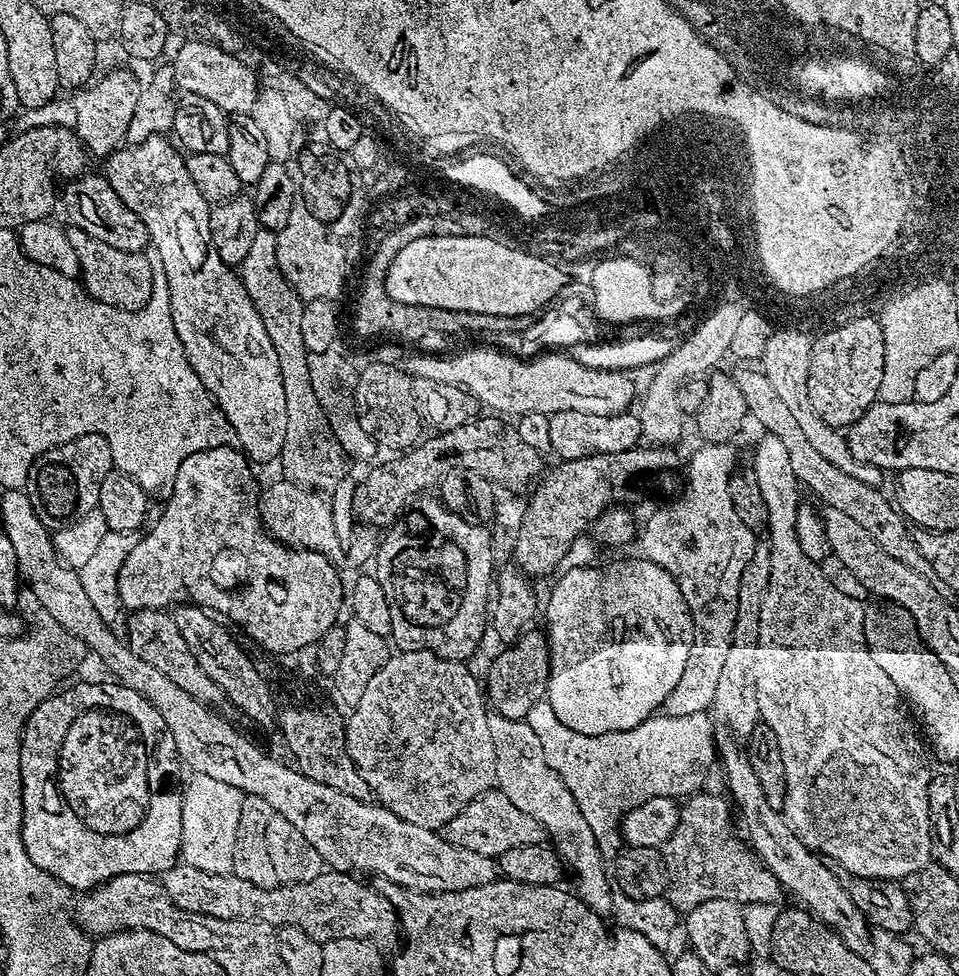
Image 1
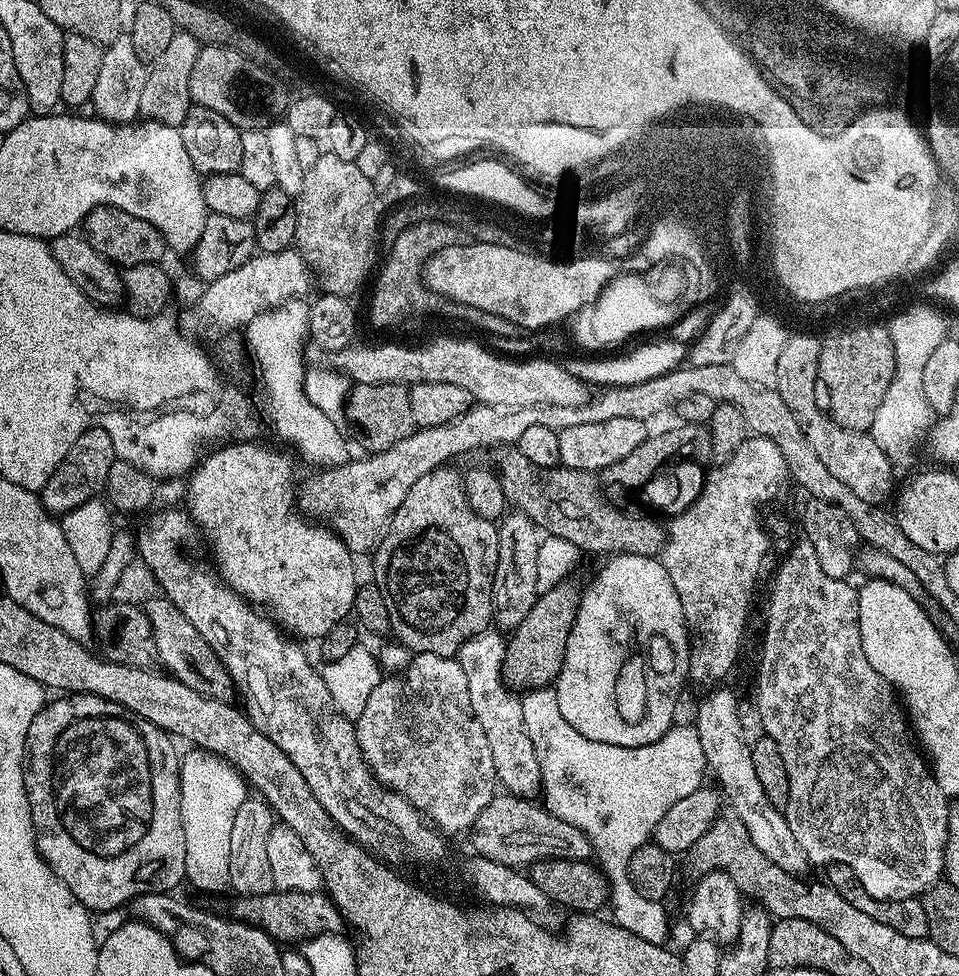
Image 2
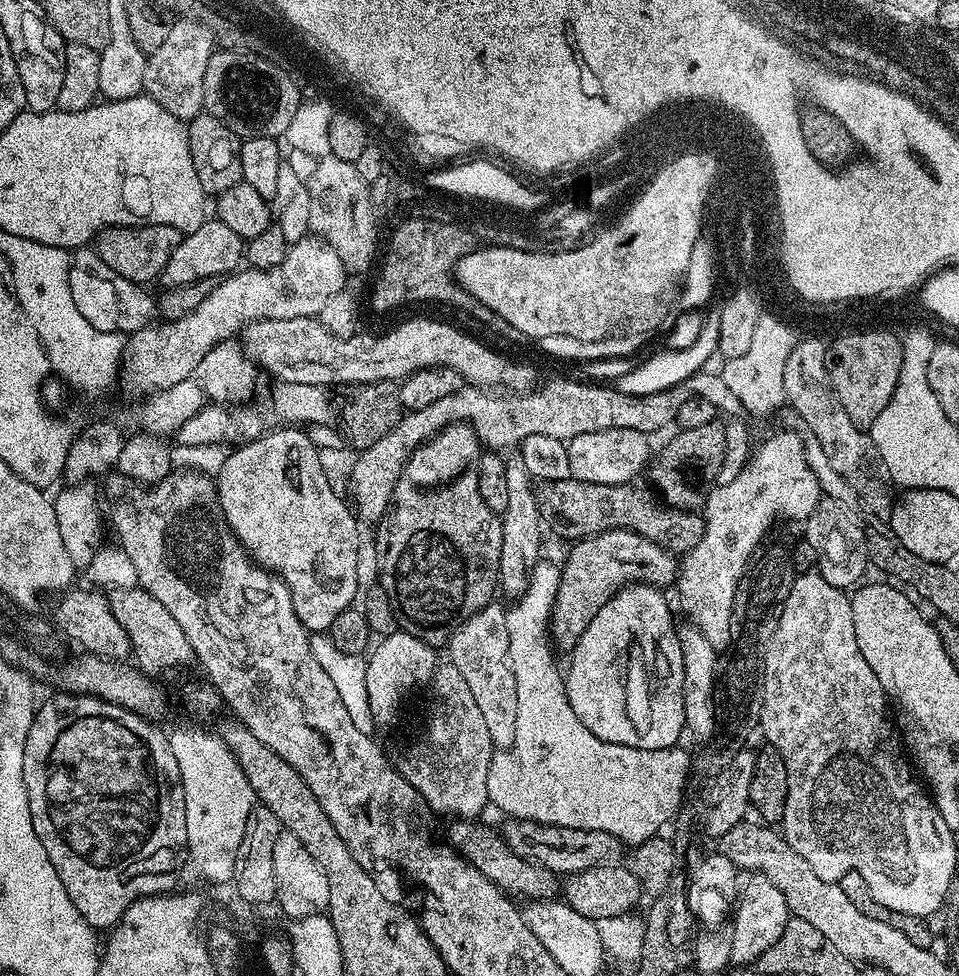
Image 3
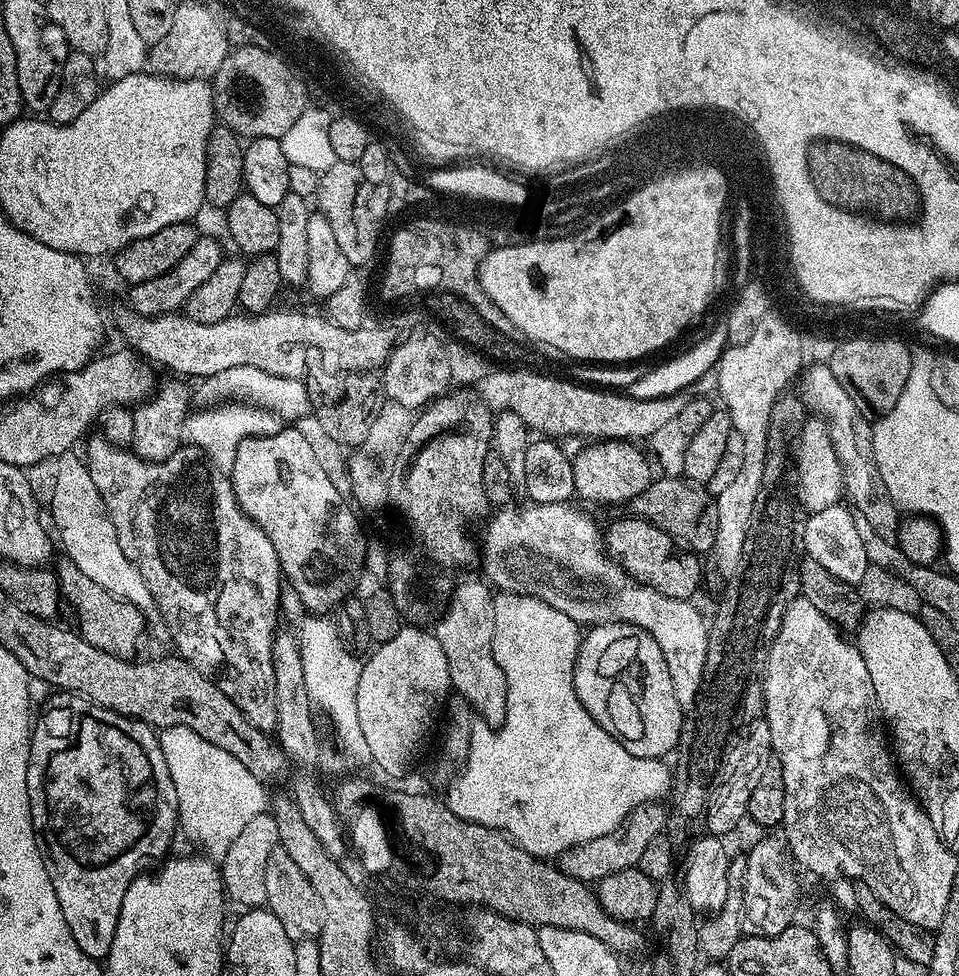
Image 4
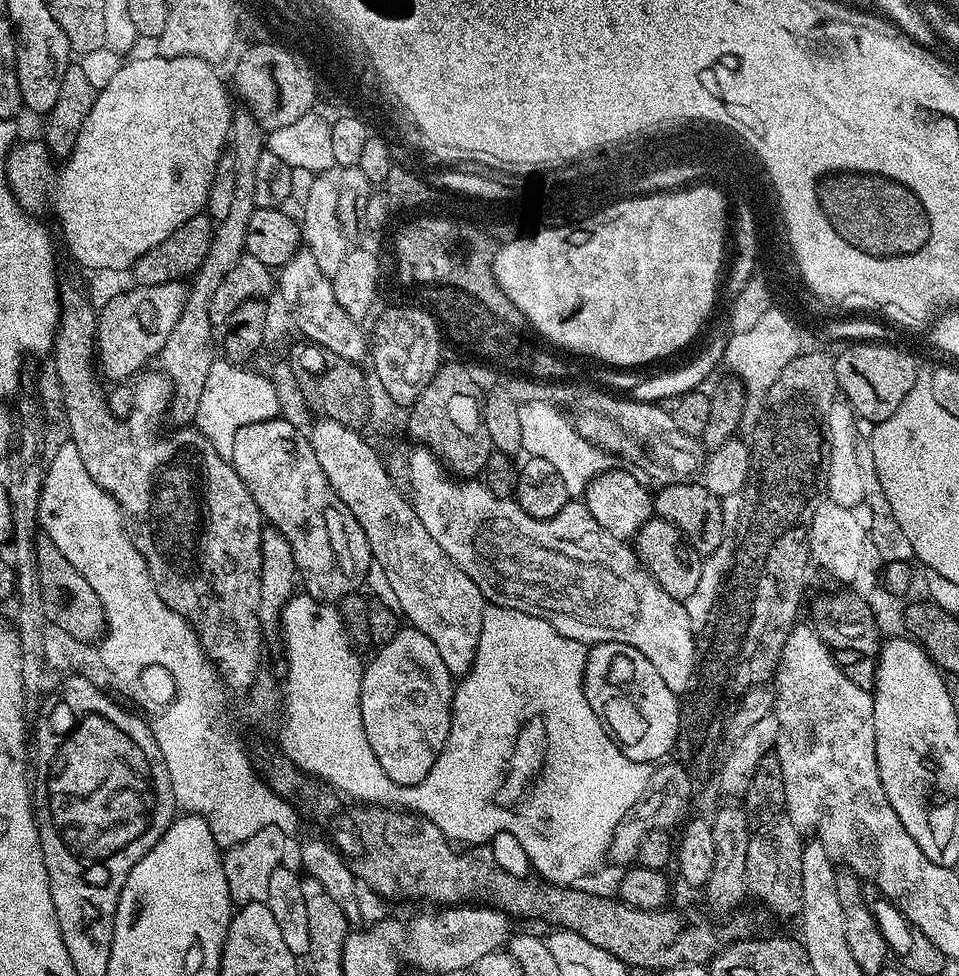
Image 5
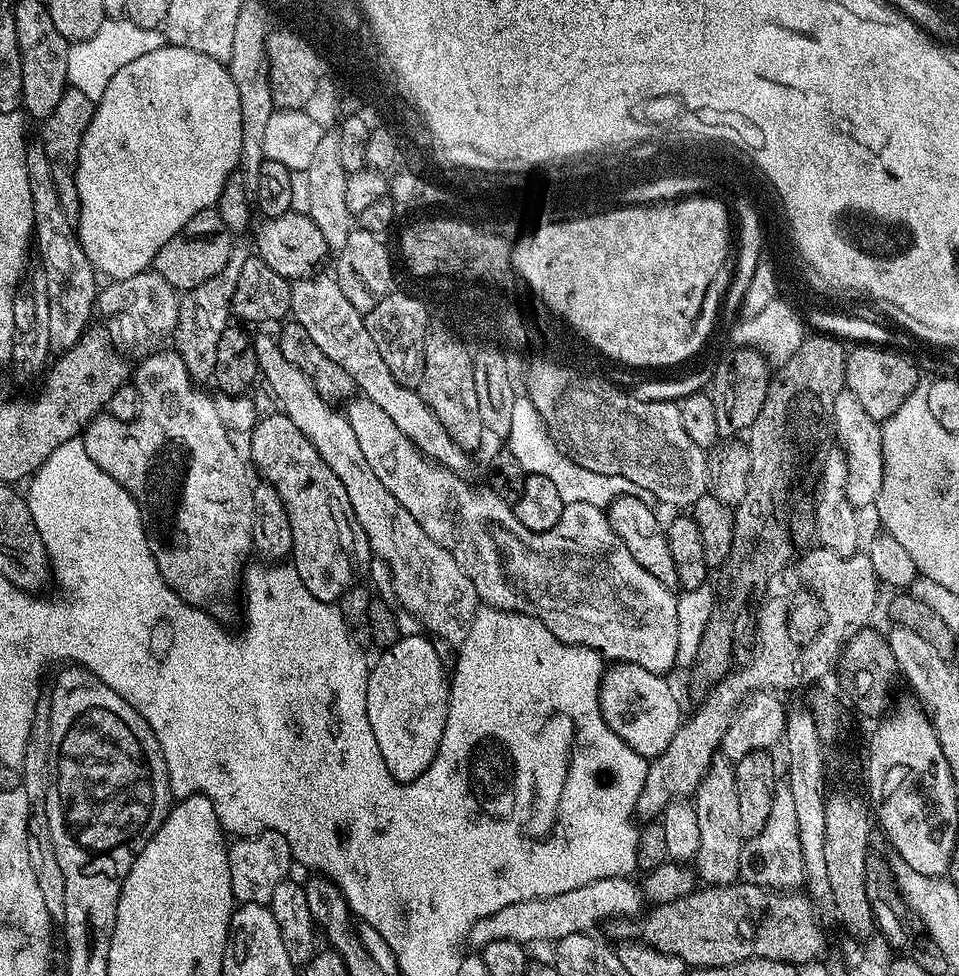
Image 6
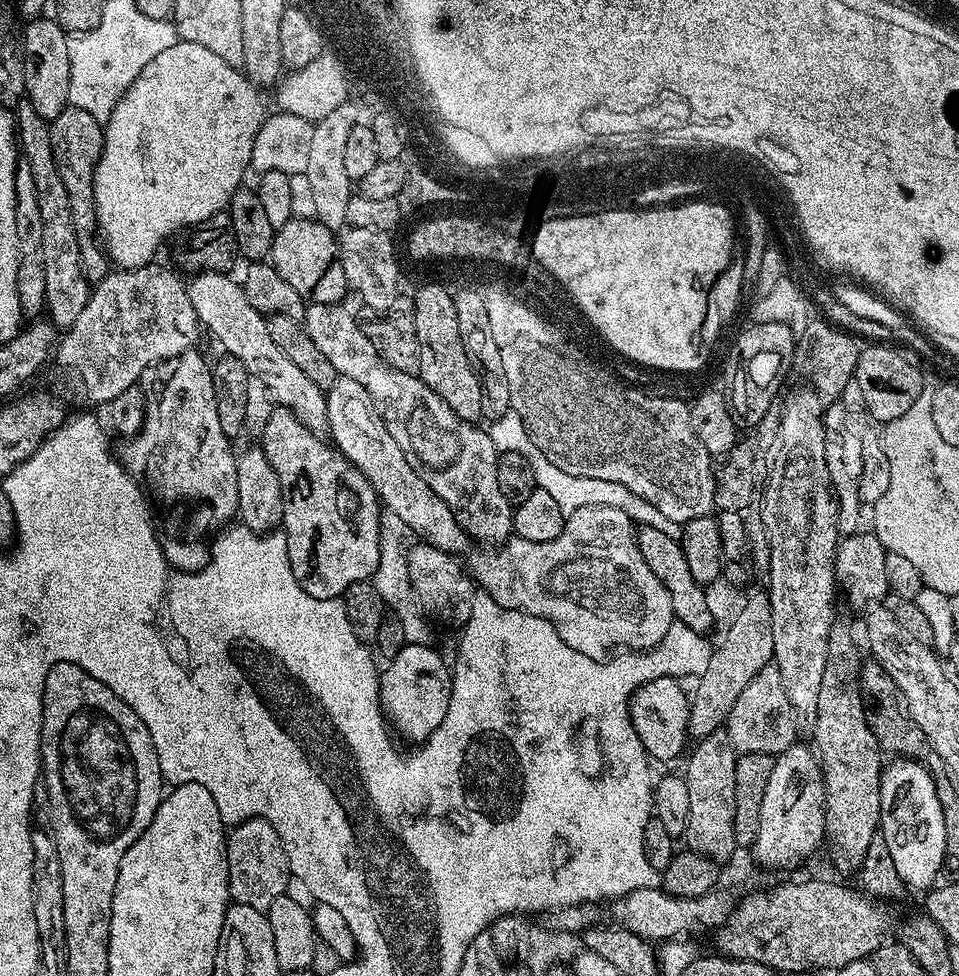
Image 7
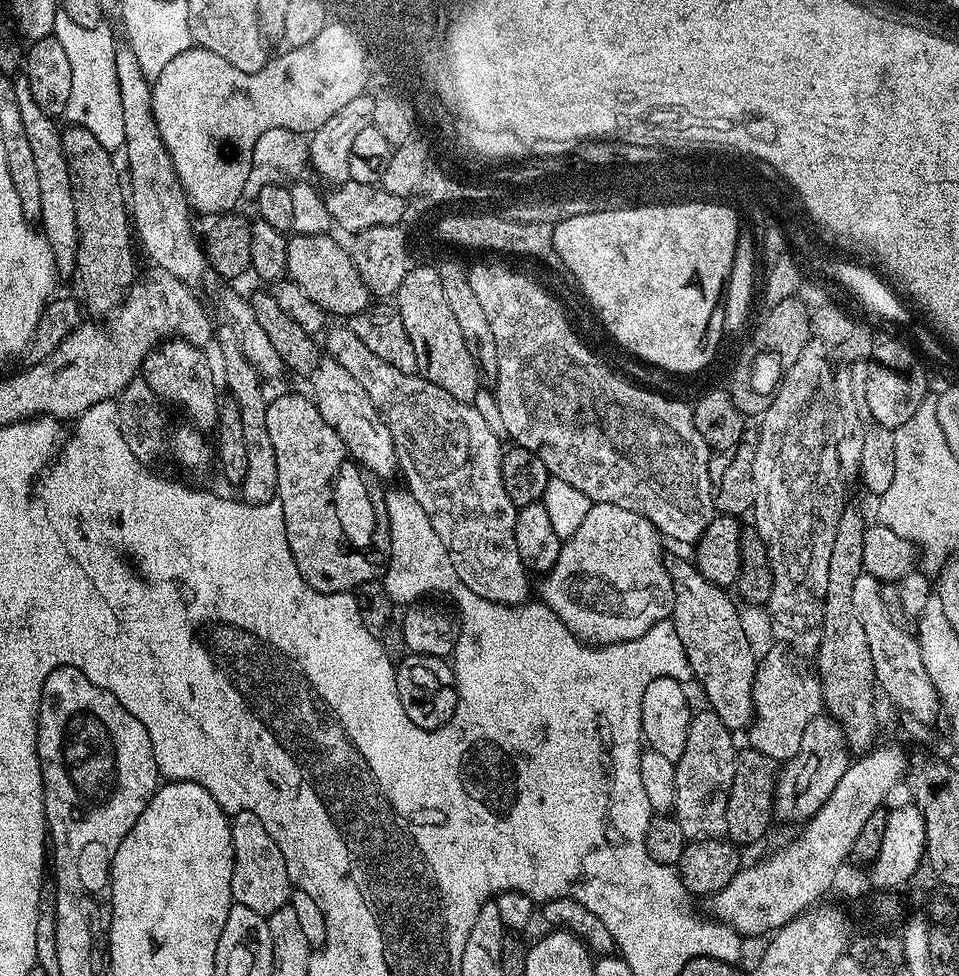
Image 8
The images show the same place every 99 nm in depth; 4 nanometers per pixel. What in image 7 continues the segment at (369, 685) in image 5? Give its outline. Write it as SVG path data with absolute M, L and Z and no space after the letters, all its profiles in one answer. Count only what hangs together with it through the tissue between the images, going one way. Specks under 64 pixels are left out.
M407 644L398 654L387 661L386 670L380 675L380 704L385 717L411 743L421 744L428 739L434 730L443 727L446 712L449 710L450 694L452 693L452 672L433 647L428 648L417 644Z

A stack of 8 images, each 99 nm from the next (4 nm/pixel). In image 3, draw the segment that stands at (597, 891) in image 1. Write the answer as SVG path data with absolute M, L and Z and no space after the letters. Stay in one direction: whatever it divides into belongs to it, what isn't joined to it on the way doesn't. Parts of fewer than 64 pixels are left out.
M493 602L452 631L446 641L447 659L458 666L458 674L466 681L474 703L486 722L493 749L507 750L514 742L514 726L518 714L518 690L514 682L514 670L508 660L508 635L506 634L505 605Z

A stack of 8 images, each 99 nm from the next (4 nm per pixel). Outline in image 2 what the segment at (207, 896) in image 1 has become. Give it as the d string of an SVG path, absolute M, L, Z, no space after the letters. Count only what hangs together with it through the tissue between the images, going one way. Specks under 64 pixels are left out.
M323 891L318 892L267 892L264 896L237 895L231 915L241 924L255 926L280 942L311 938L324 932L343 933L346 921L336 909L335 902Z

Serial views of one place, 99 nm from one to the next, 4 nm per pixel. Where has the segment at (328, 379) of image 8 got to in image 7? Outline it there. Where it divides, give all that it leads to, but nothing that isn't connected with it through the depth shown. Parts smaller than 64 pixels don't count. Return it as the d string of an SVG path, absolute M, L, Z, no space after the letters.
M337 376L335 382L326 390L326 395L328 398L326 414L328 415L328 432L331 443L339 448L341 454L368 479L370 486L376 491L381 505L387 511L398 514L398 518L402 518L405 529L409 533L417 532L420 535L417 537L423 543L433 544L434 547L441 548L443 552L449 554L461 554L460 552L466 551L470 537L460 527L456 513L450 506L446 506L446 502L442 502L442 498L438 498L438 494L434 494L434 490L430 490L430 486L426 486L426 482L422 482L422 478L418 478L418 474L412 469L410 462L406 462L406 454L402 454L402 446L398 446L398 442L394 442L394 438L390 438L390 430L386 430L386 422L382 422L376 404L370 398L370 394L366 394L366 389L358 386L358 382L354 382L354 378Z

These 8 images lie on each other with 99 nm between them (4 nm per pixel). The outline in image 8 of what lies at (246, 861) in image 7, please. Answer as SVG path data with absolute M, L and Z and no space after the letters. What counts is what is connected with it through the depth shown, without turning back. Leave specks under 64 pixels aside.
M237 812L231 817L232 845L234 846L234 874L232 875L232 899L235 903L254 910L254 914L267 918L274 910L289 903L294 885L288 877L286 862L278 842L270 838L270 830L253 812Z

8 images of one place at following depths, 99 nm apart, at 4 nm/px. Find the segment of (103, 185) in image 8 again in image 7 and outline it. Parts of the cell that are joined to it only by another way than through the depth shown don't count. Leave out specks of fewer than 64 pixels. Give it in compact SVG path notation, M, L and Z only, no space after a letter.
M69 106L49 123L48 133L54 166L58 166L58 178L62 178L62 186L66 186L66 198L70 198L70 218L74 222L74 234L80 251L80 269L89 285L94 286L110 271L108 253L97 239L94 206L94 170L100 165L100 155L104 149L104 130L89 111Z

